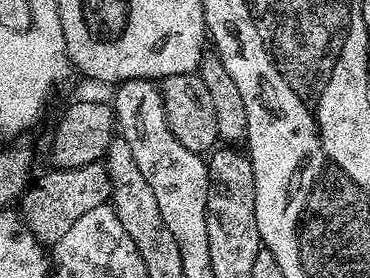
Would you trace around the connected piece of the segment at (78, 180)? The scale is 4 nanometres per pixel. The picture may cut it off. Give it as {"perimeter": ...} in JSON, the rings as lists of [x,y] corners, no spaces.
{"perimeter":[[[102,163],[80,165],[76,169],[50,169],[42,180],[35,182],[20,200],[20,214],[30,232],[44,245],[53,245],[84,217],[100,205],[110,203],[110,178]]]}

